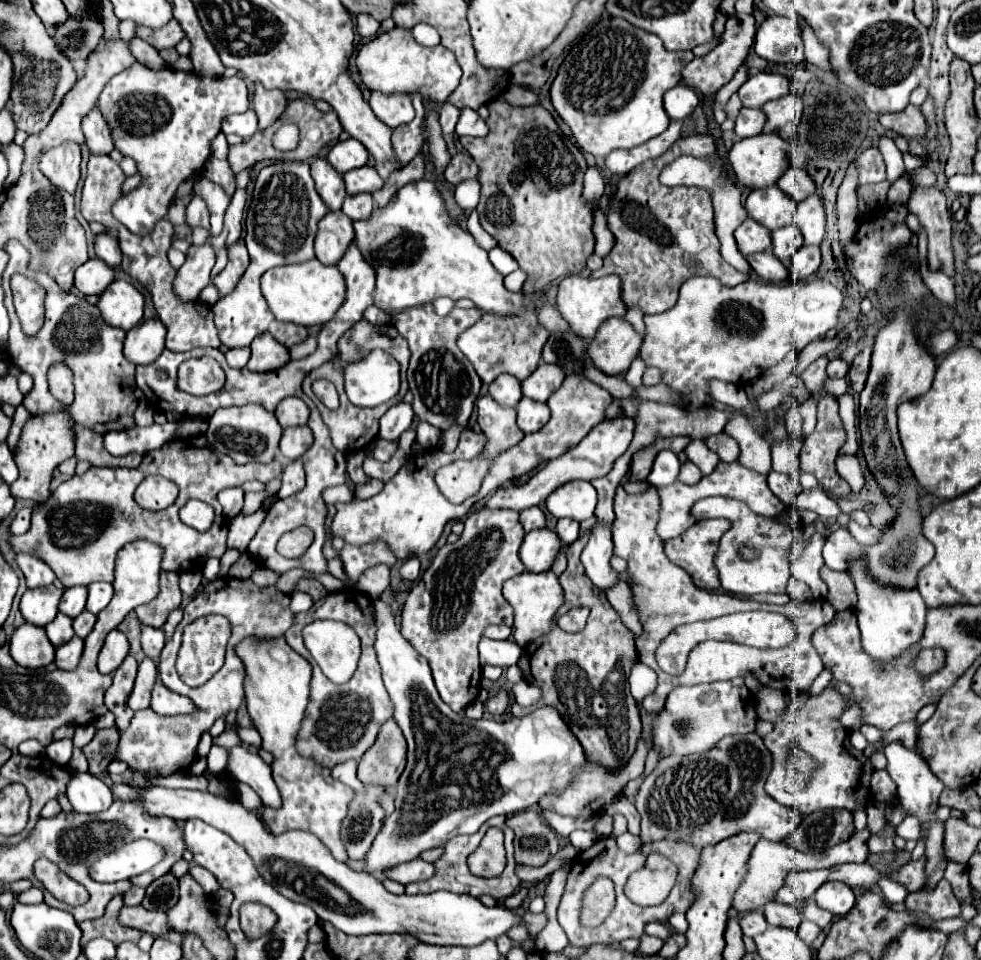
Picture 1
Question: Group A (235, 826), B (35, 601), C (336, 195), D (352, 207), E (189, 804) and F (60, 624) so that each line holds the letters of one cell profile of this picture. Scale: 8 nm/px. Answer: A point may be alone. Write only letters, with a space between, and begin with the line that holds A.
A E
B
C
D
F

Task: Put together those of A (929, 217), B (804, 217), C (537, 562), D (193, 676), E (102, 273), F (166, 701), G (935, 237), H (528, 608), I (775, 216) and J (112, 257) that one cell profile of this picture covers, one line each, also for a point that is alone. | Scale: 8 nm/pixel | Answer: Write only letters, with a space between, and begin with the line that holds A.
A G
B
C
D
E
F
H
I
J

